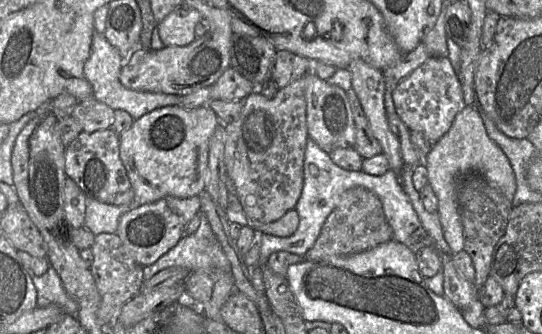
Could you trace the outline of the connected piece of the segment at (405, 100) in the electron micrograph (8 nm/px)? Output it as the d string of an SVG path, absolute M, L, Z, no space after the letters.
M430 57L392 90L396 113L412 131L420 131L435 143L450 129L455 116L466 106L458 76L447 57Z

